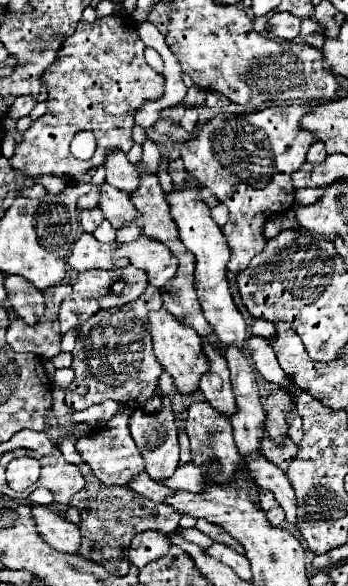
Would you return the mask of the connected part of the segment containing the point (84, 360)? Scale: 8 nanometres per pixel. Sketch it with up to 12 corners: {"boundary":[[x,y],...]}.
{"boundary":[[147,305],[77,327],[65,403],[142,407],[163,367]]}

